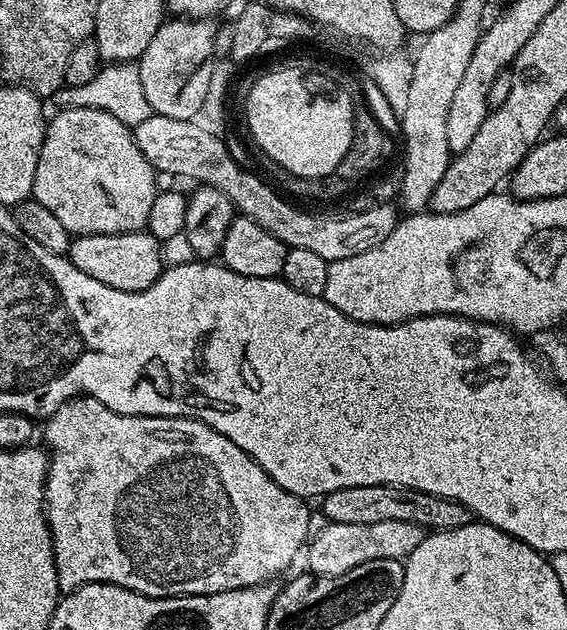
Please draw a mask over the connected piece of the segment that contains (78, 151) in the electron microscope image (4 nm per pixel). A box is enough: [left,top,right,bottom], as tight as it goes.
[31,106,158,237]

